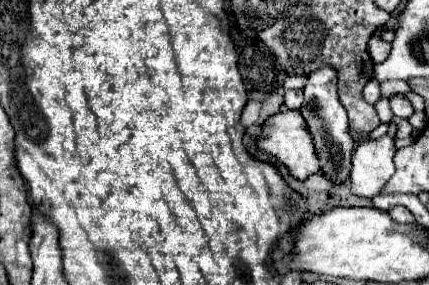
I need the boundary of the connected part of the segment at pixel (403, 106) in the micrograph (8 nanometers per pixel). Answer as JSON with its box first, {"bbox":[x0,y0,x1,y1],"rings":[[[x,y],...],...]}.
{"bbox":[391,97,413,119],"rings":[[[391,97],[391,111],[393,111],[393,115],[407,119],[413,113],[413,107],[405,97]]]}

